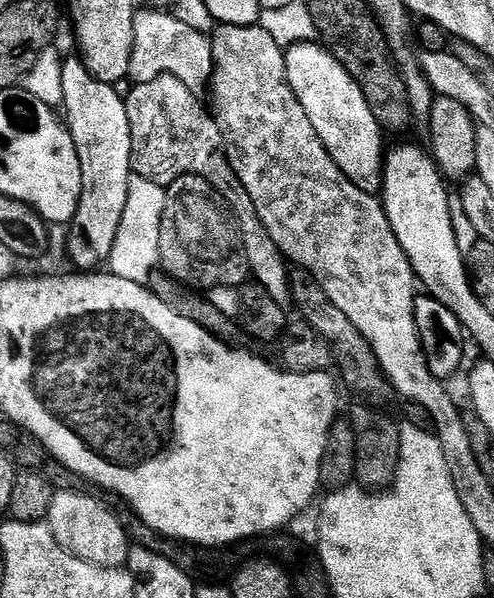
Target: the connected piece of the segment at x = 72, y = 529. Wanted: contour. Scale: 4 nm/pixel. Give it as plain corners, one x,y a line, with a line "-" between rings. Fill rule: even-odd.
57,490
51,499
46,524
54,539
67,552
84,562
119,568
127,562
130,539
111,509
98,503
91,494

